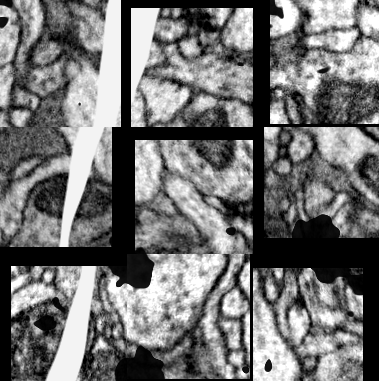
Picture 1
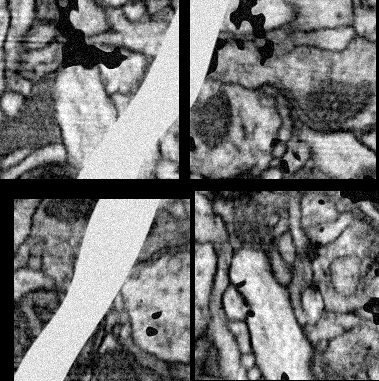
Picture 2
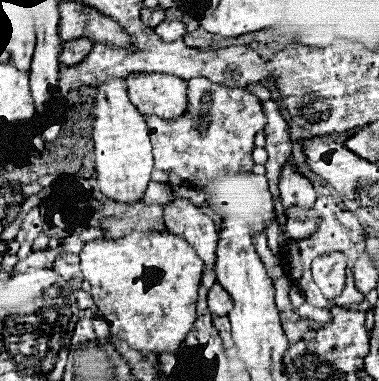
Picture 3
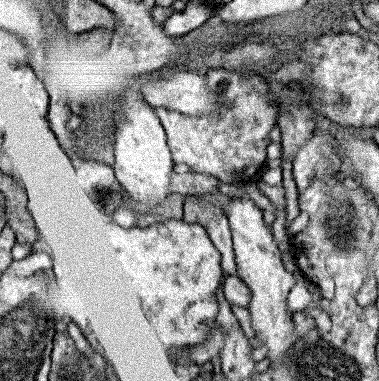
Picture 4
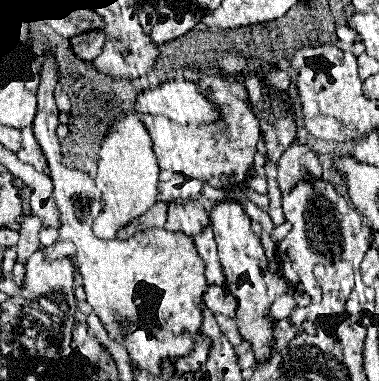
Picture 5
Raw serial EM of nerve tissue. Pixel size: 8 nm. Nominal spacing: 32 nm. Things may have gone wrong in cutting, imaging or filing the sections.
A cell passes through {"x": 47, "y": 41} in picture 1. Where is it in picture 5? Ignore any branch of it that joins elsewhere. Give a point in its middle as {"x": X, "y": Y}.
{"x": 89, "y": 46}

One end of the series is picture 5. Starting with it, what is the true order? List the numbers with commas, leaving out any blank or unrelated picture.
5, 4, 3, 2, 1

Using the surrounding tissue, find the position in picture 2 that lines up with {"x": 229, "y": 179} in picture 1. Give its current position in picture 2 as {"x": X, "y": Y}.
{"x": 217, "y": 158}

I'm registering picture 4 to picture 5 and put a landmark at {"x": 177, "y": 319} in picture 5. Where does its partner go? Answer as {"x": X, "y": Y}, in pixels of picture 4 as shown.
{"x": 196, "y": 309}

